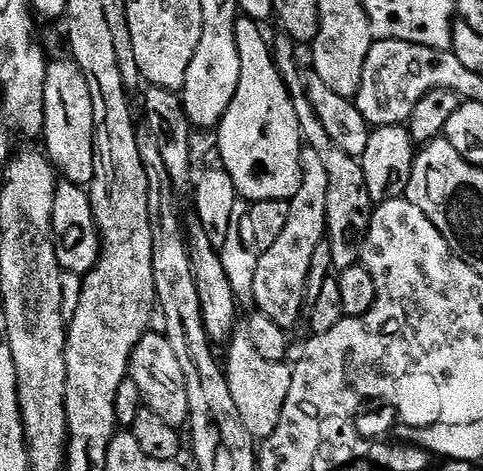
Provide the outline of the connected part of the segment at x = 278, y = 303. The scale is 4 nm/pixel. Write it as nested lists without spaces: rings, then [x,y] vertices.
[[[306,146],[301,153],[301,180],[299,189],[288,200],[289,216],[283,233],[275,240],[275,245],[267,249],[257,260],[255,269],[255,289],[252,306],[262,315],[271,317],[275,325],[292,329],[301,315],[301,306],[306,306],[307,294],[305,282],[311,269],[311,257],[315,245],[319,245],[327,235],[325,218],[327,217],[327,169],[315,149]]]

